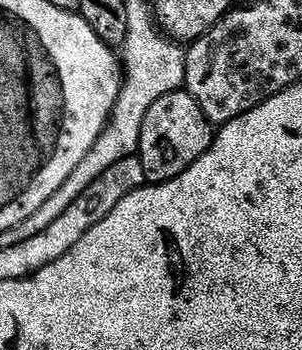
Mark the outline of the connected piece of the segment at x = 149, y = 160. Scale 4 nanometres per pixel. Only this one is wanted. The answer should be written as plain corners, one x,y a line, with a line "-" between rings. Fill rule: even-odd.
186,89
169,92
161,96
149,108
139,133
137,157
145,168
148,183
168,182
181,176
211,146
213,141
213,123
201,112
197,100

